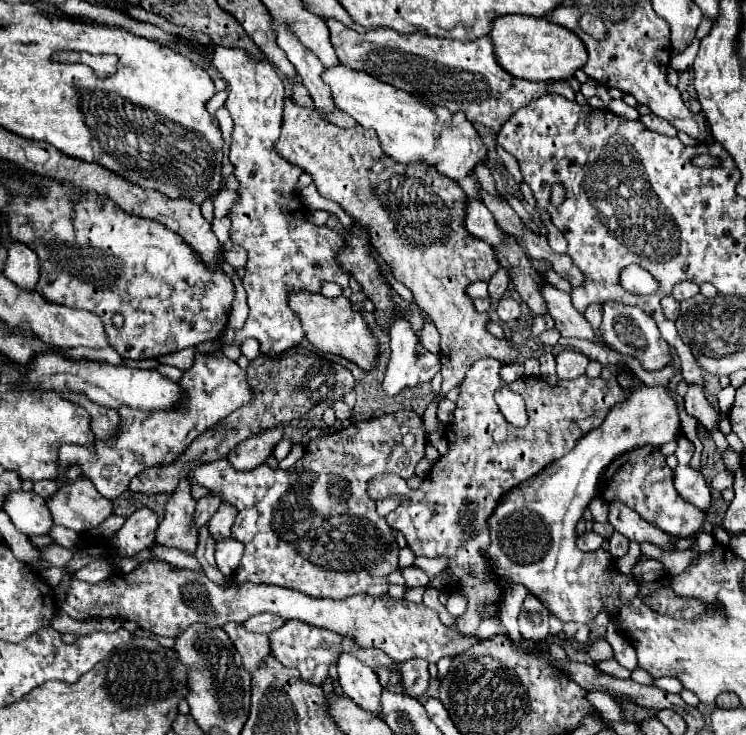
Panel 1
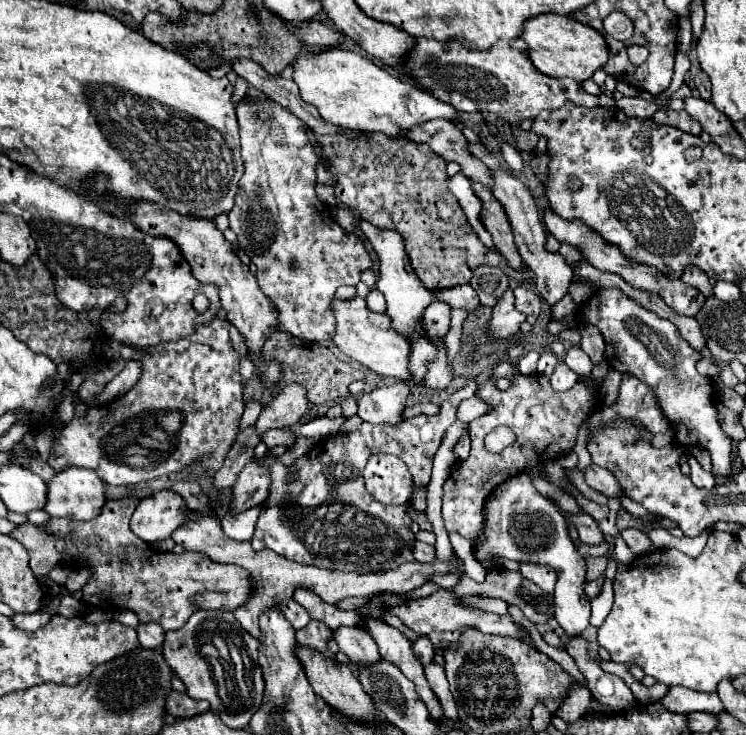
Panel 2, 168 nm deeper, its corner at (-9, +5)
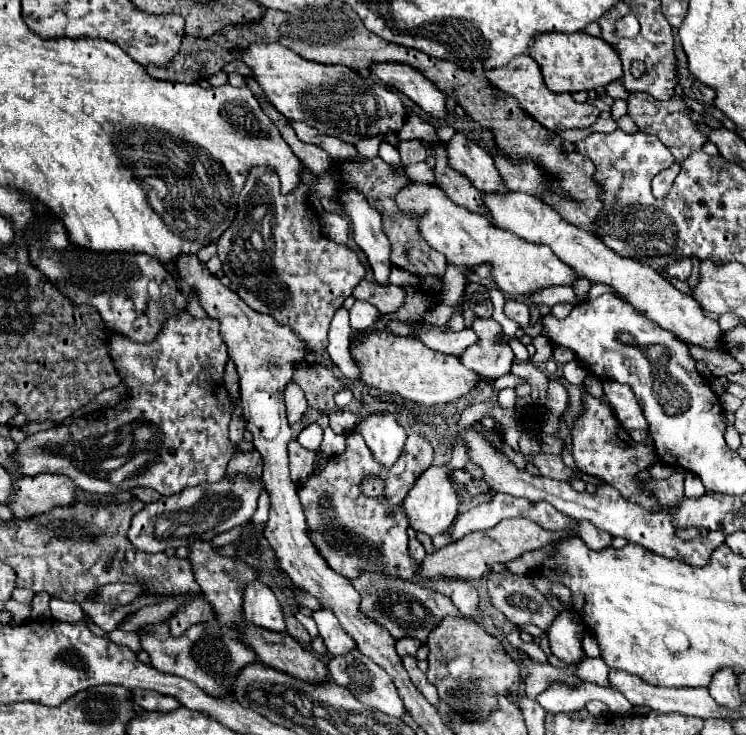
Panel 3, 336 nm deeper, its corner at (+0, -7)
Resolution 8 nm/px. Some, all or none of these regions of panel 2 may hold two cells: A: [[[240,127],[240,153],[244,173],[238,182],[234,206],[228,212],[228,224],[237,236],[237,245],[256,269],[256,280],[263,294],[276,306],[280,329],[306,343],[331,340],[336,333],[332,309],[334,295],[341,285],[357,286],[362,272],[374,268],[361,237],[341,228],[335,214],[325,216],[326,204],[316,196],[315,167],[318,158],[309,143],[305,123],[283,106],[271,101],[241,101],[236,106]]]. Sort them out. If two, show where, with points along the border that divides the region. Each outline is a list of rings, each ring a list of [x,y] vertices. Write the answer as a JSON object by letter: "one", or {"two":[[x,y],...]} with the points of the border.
{"A":"one"}

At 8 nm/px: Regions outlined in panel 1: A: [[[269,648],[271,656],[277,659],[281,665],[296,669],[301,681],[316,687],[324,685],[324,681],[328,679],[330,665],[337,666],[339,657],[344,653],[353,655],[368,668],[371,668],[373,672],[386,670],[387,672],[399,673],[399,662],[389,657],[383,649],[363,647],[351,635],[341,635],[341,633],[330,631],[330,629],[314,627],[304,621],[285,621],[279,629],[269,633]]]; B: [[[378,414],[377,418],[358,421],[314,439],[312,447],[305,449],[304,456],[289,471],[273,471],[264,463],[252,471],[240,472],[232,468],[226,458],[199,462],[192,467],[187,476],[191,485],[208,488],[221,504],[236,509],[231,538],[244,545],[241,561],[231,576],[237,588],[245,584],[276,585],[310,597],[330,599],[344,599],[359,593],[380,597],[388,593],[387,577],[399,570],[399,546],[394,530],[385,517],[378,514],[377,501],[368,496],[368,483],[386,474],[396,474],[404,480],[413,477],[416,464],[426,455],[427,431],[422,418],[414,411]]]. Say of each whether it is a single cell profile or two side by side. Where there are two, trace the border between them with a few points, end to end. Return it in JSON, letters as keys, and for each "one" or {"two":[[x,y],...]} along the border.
{"A":"one","B":"one"}

